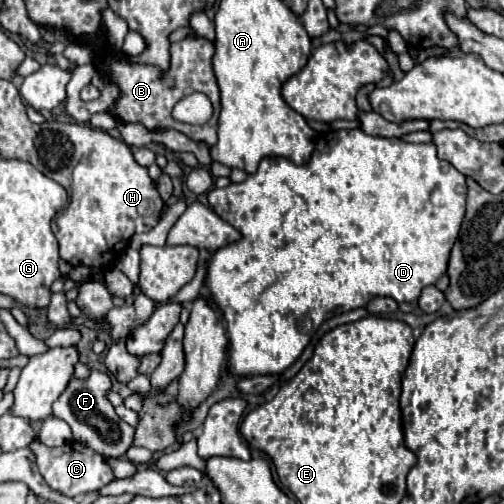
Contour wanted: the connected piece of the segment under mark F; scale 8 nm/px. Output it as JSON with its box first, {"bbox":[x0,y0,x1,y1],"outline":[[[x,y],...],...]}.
{"bbox":[53,369,135,457],"outline":[[[91,369],[87,379],[71,377],[67,389],[53,403],[53,415],[63,419],[71,427],[75,441],[85,443],[103,457],[123,457],[125,451],[133,445],[135,429],[117,417],[115,407],[107,399],[109,391],[111,391],[111,379],[107,373],[99,369]]]}

